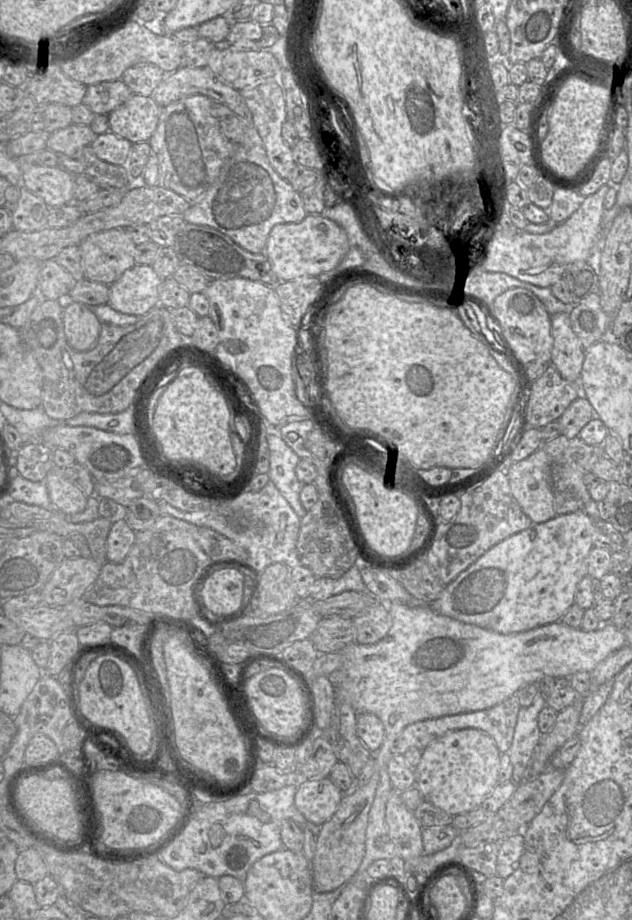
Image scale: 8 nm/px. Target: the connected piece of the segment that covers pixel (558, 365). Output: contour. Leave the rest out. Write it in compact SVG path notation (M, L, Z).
M568 313L551 315L553 349L551 364L570 382L579 382L585 350L574 333Z

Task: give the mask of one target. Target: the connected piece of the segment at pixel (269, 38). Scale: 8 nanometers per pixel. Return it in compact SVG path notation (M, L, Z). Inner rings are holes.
M248 19L231 23L224 45L234 49L270 50L279 38L280 34L272 23L260 24Z

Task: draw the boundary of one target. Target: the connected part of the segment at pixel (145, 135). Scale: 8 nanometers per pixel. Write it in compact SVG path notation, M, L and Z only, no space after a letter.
M133 94L108 115L109 132L132 144L149 142L157 128L161 109L150 96Z

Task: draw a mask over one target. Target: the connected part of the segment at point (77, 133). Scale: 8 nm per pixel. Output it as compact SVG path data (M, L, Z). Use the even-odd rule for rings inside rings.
M71 124L65 129L51 134L47 149L58 155L72 155L88 147L97 135L90 126Z

